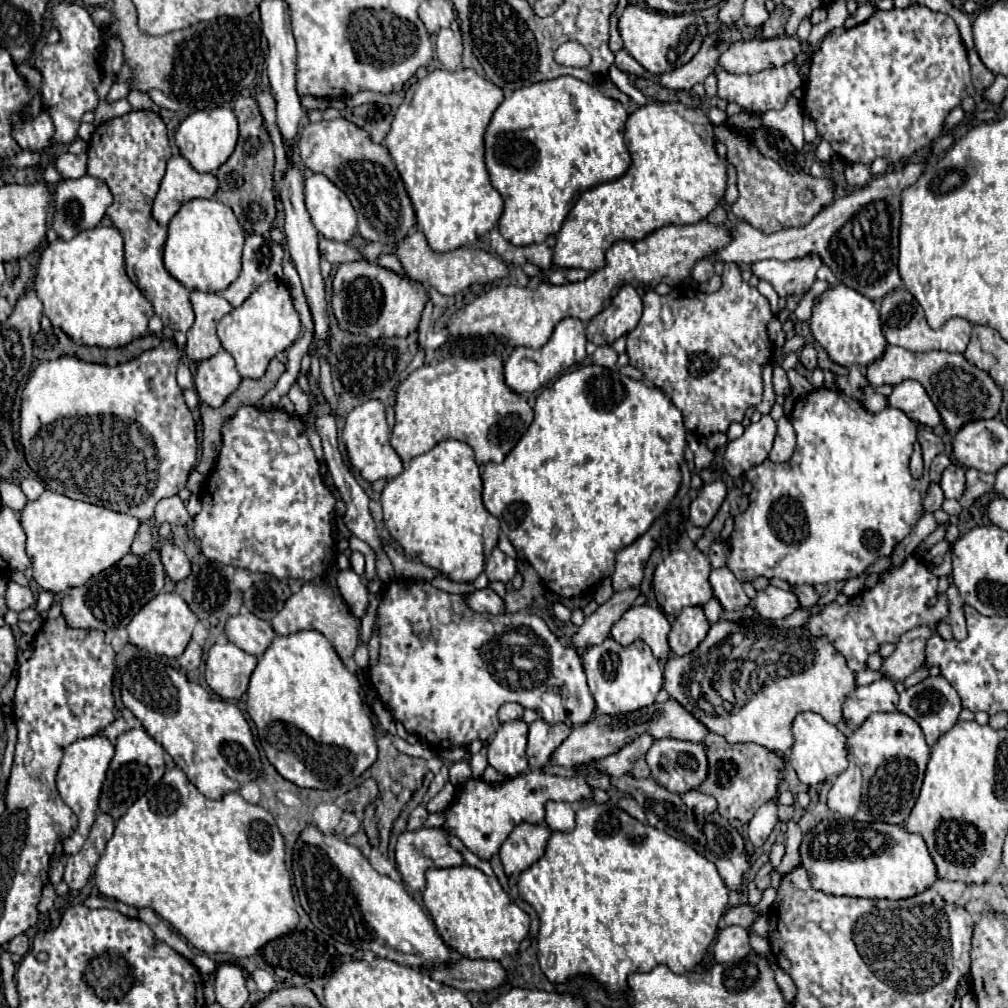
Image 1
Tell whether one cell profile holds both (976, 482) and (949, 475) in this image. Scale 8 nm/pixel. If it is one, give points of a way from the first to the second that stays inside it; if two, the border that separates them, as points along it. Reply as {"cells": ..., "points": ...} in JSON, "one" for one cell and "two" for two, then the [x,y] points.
{"cells":"two","points":[[959,500],[964,494],[964,492],[967,492],[965,475],[966,468]]}

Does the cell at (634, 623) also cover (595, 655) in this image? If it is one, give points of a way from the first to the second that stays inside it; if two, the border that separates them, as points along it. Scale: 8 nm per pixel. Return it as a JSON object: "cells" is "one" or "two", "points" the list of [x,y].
{"cells":"two","points":[[610,637],[625,647],[636,640],[642,640],[642,642],[648,644],[654,656],[660,660]]}

